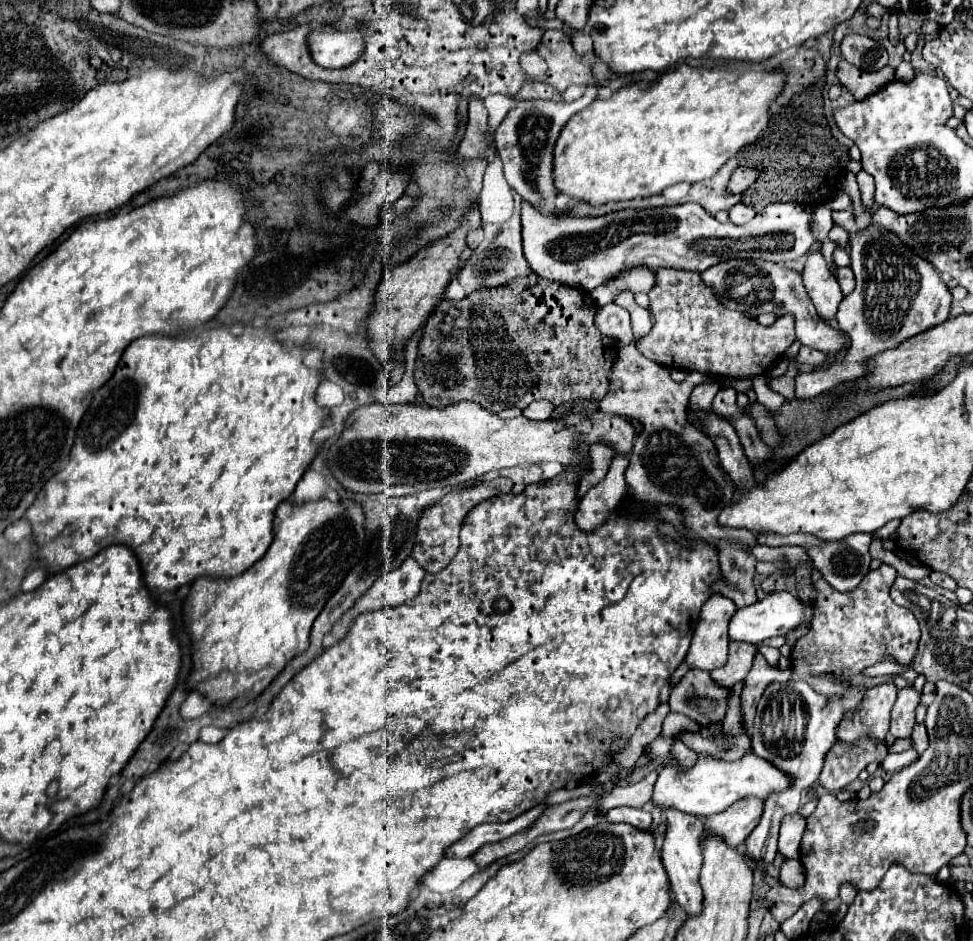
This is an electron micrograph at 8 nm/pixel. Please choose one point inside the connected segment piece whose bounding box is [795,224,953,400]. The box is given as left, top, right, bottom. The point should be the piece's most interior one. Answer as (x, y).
(898, 294)

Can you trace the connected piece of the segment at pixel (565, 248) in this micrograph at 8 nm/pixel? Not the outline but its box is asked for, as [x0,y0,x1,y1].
[521,200,817,292]

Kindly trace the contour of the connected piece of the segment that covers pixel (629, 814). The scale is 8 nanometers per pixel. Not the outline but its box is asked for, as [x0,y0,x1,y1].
[605,808,653,830]

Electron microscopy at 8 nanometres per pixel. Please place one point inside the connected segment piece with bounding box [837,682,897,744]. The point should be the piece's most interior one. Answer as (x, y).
(869, 720)

